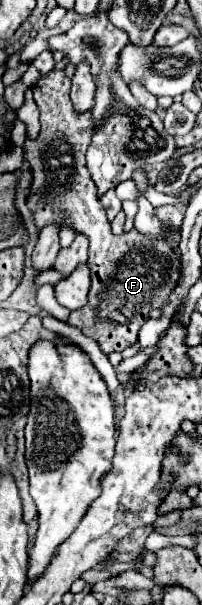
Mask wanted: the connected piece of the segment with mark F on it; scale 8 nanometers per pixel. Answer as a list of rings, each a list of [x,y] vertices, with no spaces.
[[[50,72],[32,90],[34,90],[34,102],[40,110],[40,134],[38,138],[26,138],[24,142],[24,160],[32,168],[32,188],[30,188],[26,204],[34,212],[34,224],[38,230],[48,224],[54,224],[60,228],[70,226],[76,234],[84,234],[88,238],[90,242],[88,268],[90,268],[90,278],[92,278],[90,300],[84,308],[70,314],[68,324],[92,336],[100,344],[104,354],[122,352],[124,348],[136,342],[136,334],[140,326],[150,318],[150,310],[162,308],[164,302],[168,302],[168,294],[172,294],[172,286],[176,286],[176,278],[180,278],[176,252],[170,248],[166,240],[152,242],[134,228],[120,236],[112,234],[108,216],[104,214],[104,206],[100,206],[100,198],[96,196],[96,184],[92,182],[92,176],[88,174],[86,158],[84,158],[92,142],[92,114],[90,112],[76,114],[72,110],[70,80],[64,76],[64,72]]]

